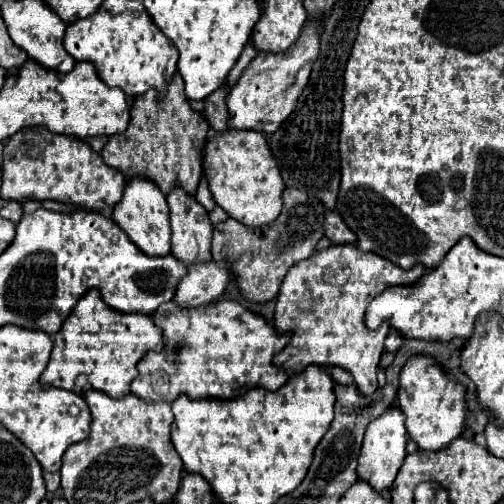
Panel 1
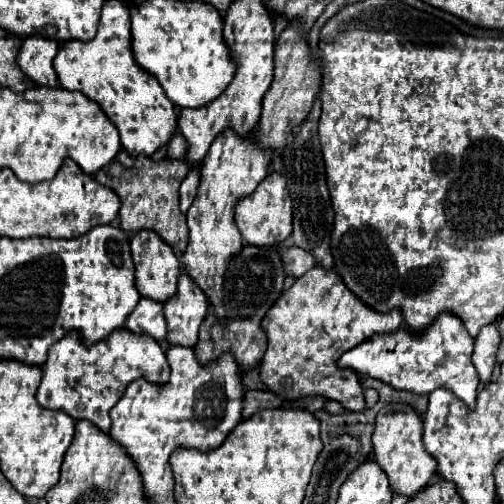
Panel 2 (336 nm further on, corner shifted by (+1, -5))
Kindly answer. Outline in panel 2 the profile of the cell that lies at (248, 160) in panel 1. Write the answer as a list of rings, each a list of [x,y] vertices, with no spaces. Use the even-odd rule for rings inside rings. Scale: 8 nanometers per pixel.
[[[269,173],[257,187],[257,191],[235,205],[235,223],[245,239],[247,245],[267,247],[279,245],[291,235],[291,221],[293,221],[293,203],[287,191],[287,183],[279,173]]]

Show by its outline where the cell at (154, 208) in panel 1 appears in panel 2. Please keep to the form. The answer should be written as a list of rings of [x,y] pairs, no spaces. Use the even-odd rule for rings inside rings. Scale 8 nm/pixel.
[[[137,231],[131,237],[131,253],[137,271],[135,287],[141,293],[141,297],[155,299],[157,303],[165,303],[167,299],[171,299],[171,295],[175,295],[177,291],[177,279],[181,275],[181,263],[175,257],[173,249],[167,243],[163,243],[163,239],[159,239],[159,235],[155,235],[153,231]]]

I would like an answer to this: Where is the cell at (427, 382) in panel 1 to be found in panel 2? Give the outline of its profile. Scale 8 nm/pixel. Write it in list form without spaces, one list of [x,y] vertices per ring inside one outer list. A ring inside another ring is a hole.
[[[381,409],[375,417],[371,443],[371,459],[387,473],[393,493],[401,493],[411,499],[431,483],[435,475],[435,459],[423,447],[423,421],[417,411],[407,409],[403,413],[387,413],[387,409]]]

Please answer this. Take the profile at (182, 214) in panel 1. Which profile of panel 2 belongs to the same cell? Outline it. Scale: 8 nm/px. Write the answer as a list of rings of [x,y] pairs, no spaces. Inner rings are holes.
[[[189,275],[179,277],[179,291],[163,305],[167,319],[167,345],[195,347],[199,341],[199,325],[207,315],[209,303],[205,293],[195,287]]]

